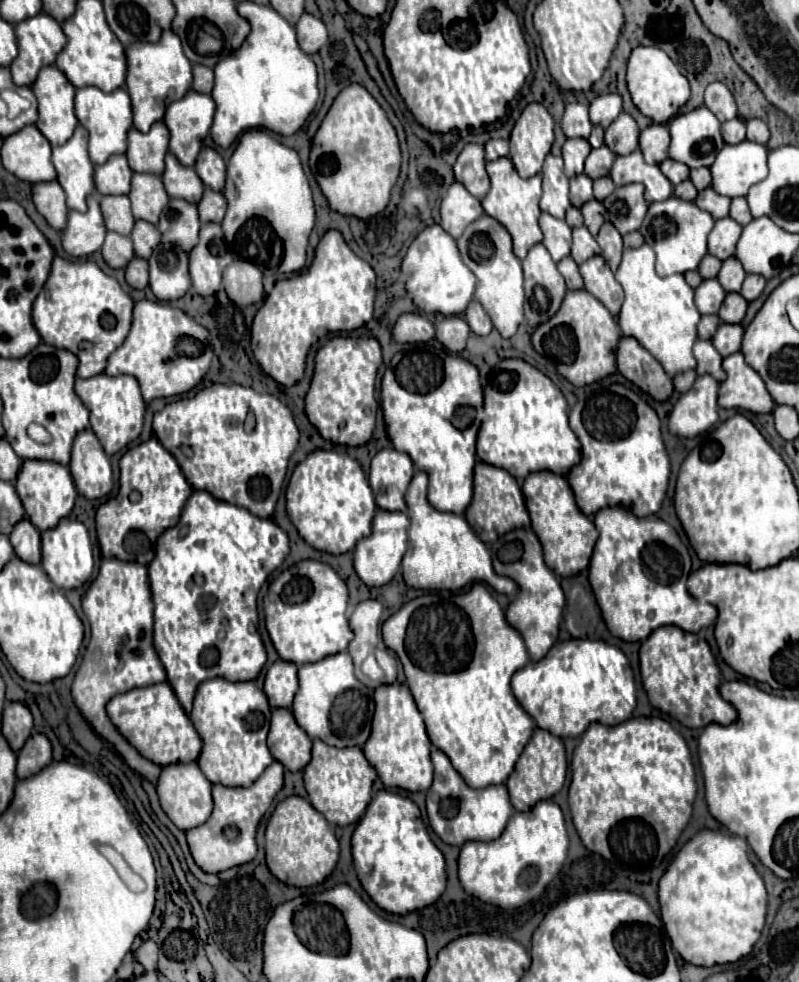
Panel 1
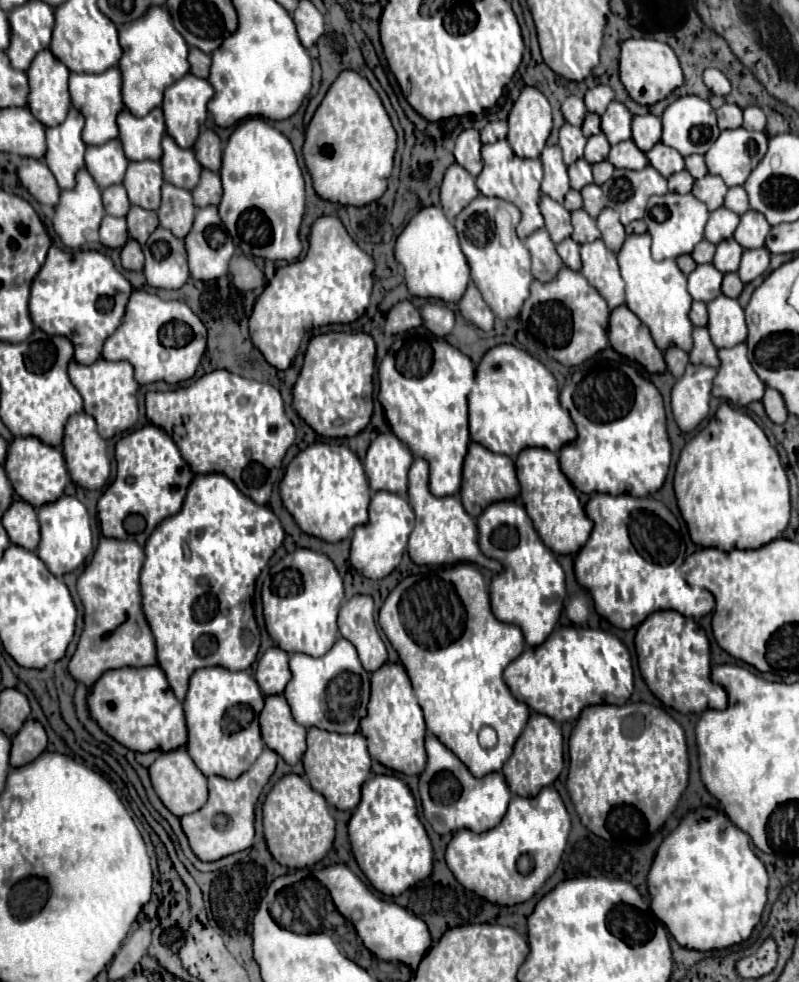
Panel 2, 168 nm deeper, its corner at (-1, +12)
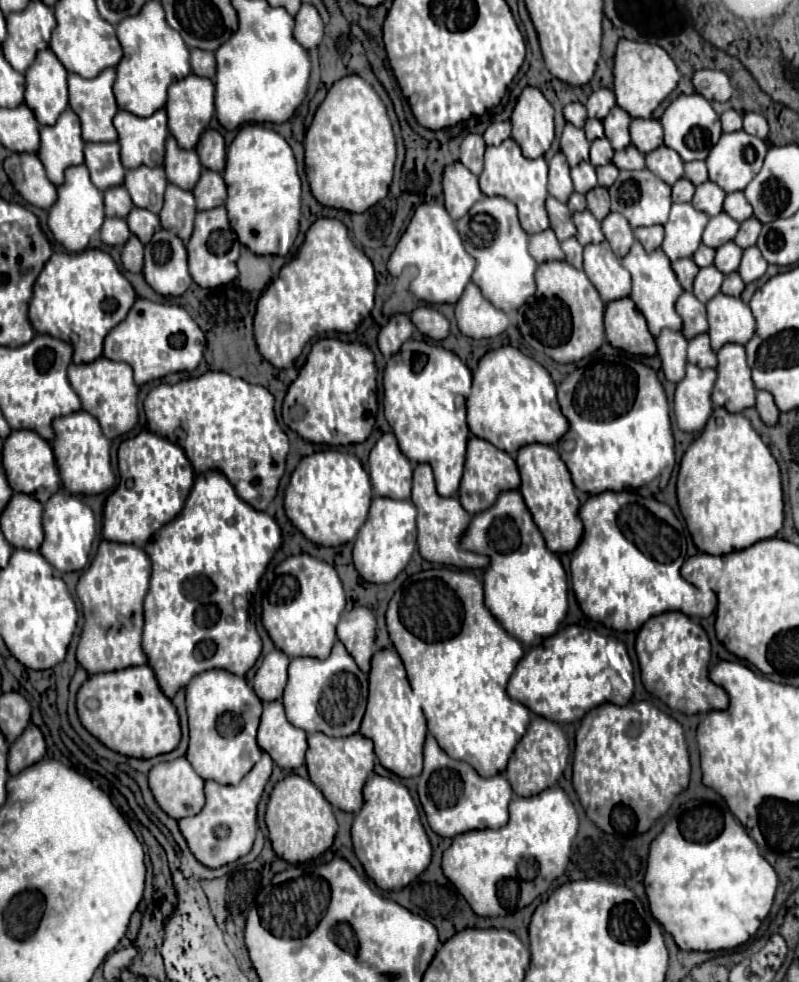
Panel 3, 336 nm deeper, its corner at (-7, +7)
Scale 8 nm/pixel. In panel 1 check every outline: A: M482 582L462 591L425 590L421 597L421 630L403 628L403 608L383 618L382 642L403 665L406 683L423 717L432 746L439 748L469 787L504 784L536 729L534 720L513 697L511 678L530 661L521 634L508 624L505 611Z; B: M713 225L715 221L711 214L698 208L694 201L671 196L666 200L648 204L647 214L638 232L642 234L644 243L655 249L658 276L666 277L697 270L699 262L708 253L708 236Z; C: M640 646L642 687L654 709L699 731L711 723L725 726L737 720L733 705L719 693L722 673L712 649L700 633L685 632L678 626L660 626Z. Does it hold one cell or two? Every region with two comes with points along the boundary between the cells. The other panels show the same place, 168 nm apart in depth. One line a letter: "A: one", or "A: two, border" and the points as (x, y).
A: one
B: one
C: one

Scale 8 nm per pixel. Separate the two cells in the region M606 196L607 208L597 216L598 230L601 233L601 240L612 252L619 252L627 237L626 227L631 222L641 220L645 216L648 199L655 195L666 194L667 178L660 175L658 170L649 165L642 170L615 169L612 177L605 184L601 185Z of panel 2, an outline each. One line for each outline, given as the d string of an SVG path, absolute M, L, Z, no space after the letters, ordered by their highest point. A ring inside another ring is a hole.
M649 165L642 170L615 169L612 177L601 185L607 207L619 214L624 227L645 216L648 199L666 194L667 178Z
M604 208L597 216L598 230L601 240L612 252L619 252L627 237L627 231L619 220L619 214L612 208Z

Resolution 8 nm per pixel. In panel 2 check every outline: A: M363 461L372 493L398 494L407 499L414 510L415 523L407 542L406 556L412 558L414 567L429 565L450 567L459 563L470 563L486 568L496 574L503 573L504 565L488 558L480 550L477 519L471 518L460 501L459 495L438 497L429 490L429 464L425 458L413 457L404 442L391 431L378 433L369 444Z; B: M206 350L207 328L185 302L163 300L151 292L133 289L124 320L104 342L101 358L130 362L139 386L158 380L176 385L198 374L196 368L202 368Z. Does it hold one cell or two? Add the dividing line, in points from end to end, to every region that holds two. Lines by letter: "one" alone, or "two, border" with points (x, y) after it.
A: two, border (414, 458), (407, 473), (407, 498)
B: one

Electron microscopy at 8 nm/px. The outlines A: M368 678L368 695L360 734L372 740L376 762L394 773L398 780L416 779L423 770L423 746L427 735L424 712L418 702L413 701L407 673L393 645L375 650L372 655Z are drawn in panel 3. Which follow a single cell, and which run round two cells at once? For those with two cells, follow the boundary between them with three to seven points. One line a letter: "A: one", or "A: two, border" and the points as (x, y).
A: one

